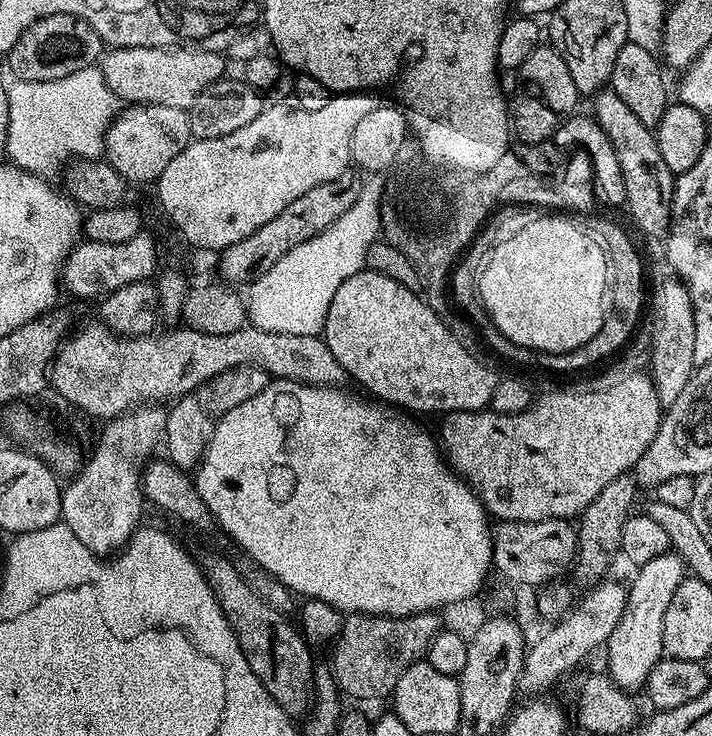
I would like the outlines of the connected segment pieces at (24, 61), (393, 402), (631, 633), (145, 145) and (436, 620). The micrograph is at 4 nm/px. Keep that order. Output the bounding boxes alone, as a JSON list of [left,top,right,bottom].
[[6,12,105,82],[322,270,498,414],[606,554,686,694],[104,103,192,185],[330,610,442,700]]

